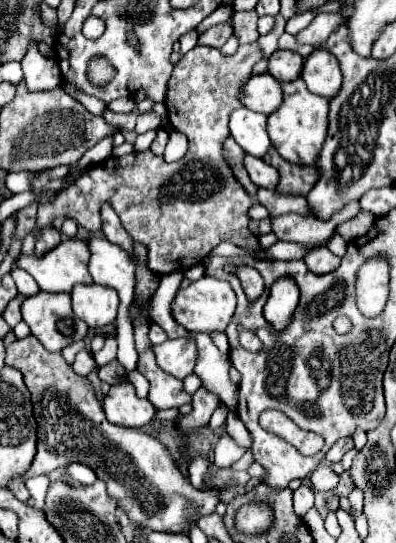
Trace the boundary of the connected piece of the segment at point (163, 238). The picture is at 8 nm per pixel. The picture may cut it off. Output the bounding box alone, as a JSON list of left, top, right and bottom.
[20,42,263,276]

